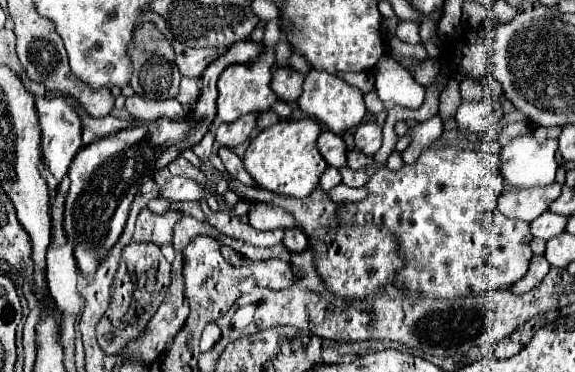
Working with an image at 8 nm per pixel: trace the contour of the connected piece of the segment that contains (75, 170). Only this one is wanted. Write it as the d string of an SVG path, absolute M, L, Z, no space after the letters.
M244 40L232 44L222 56L218 56L208 68L202 72L202 90L200 98L192 104L182 120L166 120L158 118L154 122L124 128L116 134L104 136L90 146L82 148L70 164L70 188L64 202L64 226L66 238L74 246L74 256L82 274L92 276L98 260L108 254L108 250L118 242L122 228L128 218L128 208L134 200L134 194L140 192L142 184L150 182L158 170L166 164L176 160L186 148L196 146L204 134L208 132L210 124L214 122L214 98L218 94L216 80L228 64L246 62L258 56L262 44L252 40Z

